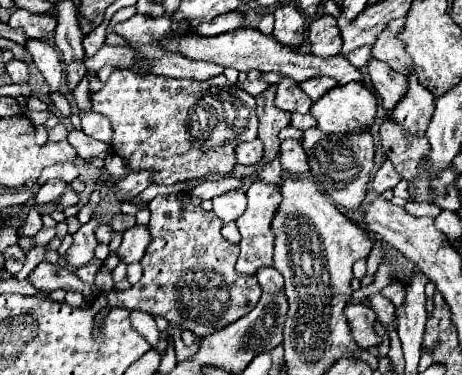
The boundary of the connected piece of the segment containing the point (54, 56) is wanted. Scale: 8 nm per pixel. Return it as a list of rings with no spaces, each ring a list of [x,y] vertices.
[[[29,40],[29,44],[25,48],[31,54],[35,66],[45,76],[45,80],[49,84],[49,92],[51,94],[57,92],[61,86],[61,78],[63,78],[63,66],[61,66],[57,48],[53,44],[47,44],[45,40]]]

